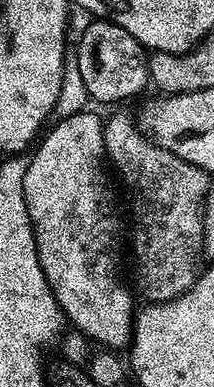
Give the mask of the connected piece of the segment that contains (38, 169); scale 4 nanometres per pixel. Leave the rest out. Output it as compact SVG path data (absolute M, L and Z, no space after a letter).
M84 109L67 118L58 118L55 126L51 125L41 135L34 159L31 157L26 164L24 200L34 225L40 268L44 268L44 276L56 296L65 321L73 329L85 334L91 343L98 345L99 342L102 345L99 347L102 348L118 348L114 346L125 347L134 333L135 295L132 290L130 295L129 288L118 279L118 274L110 263L110 234L116 233L118 226L114 223L114 206L110 203L110 194L102 179L102 162L104 166L106 158L102 135L104 122L101 117L98 119L90 113L89 109Z

